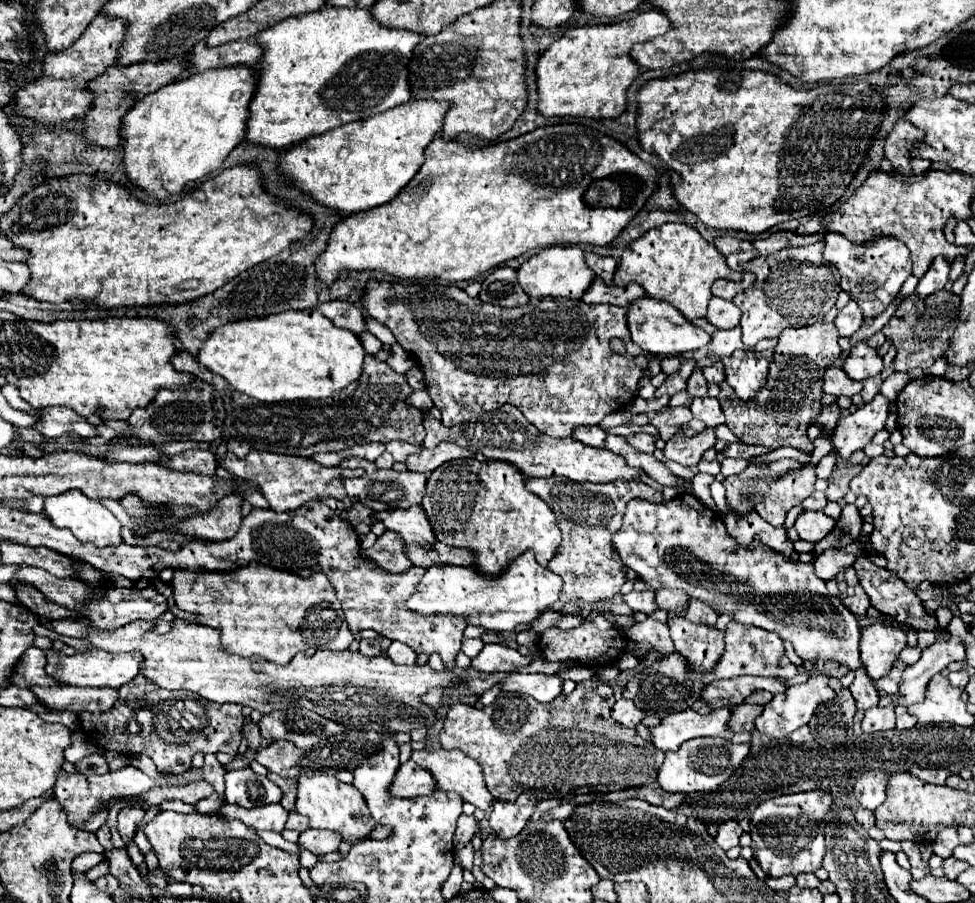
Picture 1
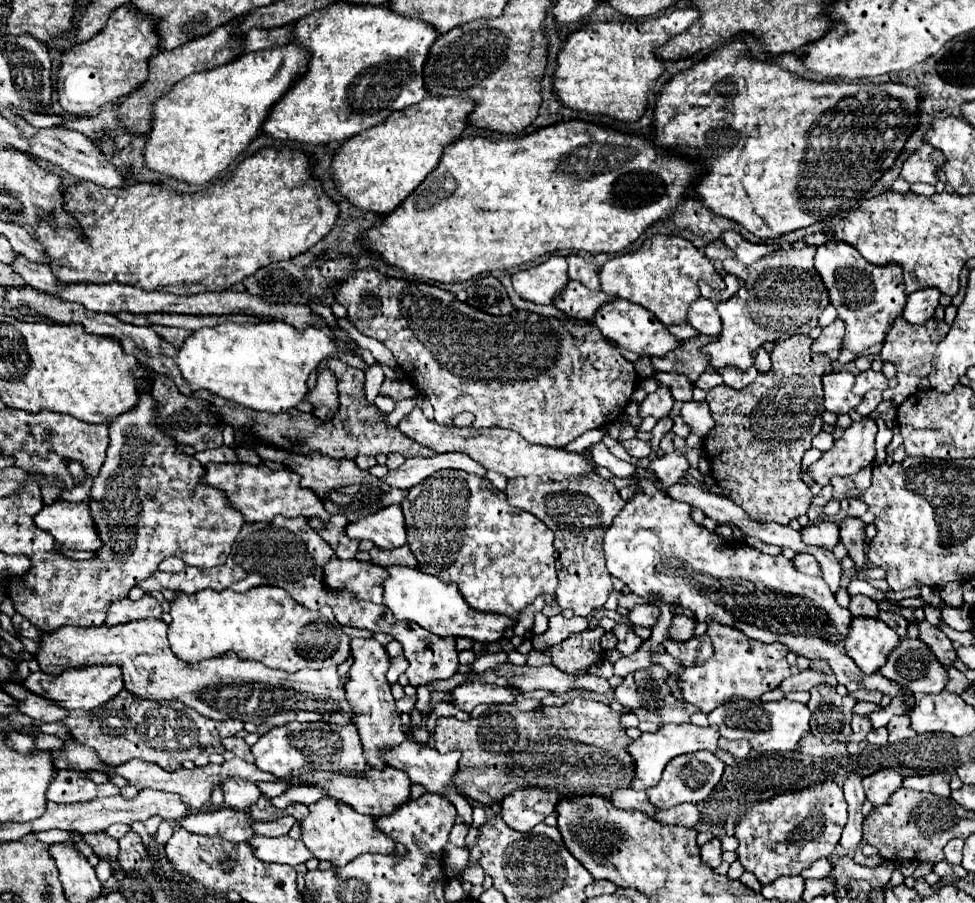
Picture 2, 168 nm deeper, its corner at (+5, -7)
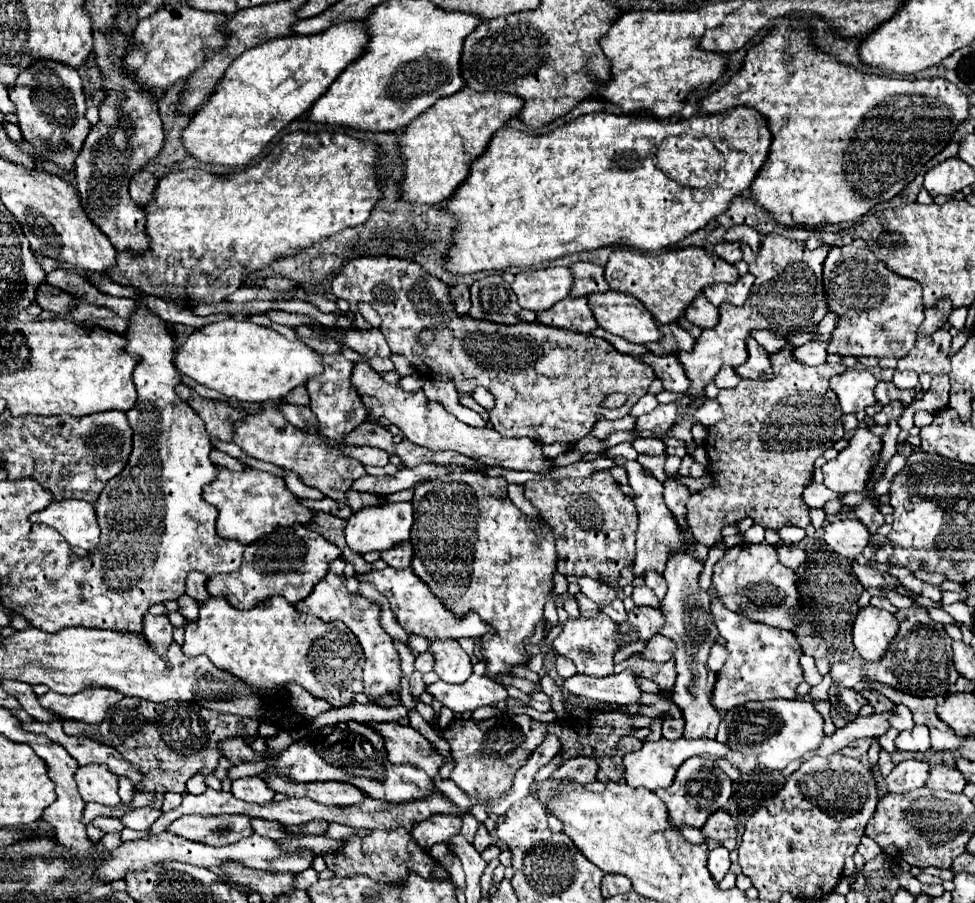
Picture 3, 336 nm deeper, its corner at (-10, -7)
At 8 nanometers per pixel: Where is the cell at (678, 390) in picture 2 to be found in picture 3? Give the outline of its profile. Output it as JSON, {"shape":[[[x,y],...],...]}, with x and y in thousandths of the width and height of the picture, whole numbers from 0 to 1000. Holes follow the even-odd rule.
{"shape":[[[663,392],[658,401],[667,403],[673,412],[675,419],[681,421],[681,432],[691,434],[695,439],[706,436],[706,430],[710,427],[710,421],[702,416],[702,408],[697,408],[697,399],[691,392],[685,394],[673,394],[673,392]]]}

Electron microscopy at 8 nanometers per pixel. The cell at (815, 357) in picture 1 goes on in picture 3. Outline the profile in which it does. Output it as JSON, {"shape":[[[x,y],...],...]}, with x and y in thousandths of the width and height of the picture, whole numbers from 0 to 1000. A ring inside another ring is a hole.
{"shape":[[[806,381],[800,390],[790,392],[792,408],[796,414],[794,421],[786,421],[786,423],[761,421],[755,430],[738,432],[734,441],[743,454],[743,467],[736,467],[734,472],[726,474],[722,496],[728,505],[726,523],[734,529],[736,538],[710,547],[710,551],[704,558],[706,580],[710,585],[712,596],[718,602],[724,602],[724,605],[734,602],[736,598],[741,598],[738,594],[741,583],[757,578],[765,571],[771,574],[773,580],[779,580],[786,587],[794,587],[794,589],[798,589],[802,583],[827,585],[831,580],[831,569],[829,569],[829,560],[825,558],[823,545],[833,534],[835,509],[866,483],[862,447],[849,421],[853,414],[868,412],[868,405],[864,401],[862,403],[847,401],[841,405],[821,403],[821,399],[812,399],[812,385],[816,383]]]}

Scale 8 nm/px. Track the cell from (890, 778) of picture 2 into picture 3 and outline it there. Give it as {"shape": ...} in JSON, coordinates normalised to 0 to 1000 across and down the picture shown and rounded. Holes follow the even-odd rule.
{"shape":[[[929,842],[919,846],[909,862],[911,877],[933,877],[933,875],[950,870],[952,850],[954,846],[946,842]]]}

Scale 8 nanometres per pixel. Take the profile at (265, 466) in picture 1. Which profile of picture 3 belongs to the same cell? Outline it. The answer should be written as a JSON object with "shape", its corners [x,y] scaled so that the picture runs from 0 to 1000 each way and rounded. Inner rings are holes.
{"shape":[[[226,518],[224,529],[209,538],[209,554],[224,563],[222,587],[228,596],[240,596],[246,602],[258,602],[261,598],[271,596],[287,583],[299,583],[304,578],[318,580],[322,578],[322,565],[308,558],[308,551],[302,549],[287,527],[277,523],[250,518],[248,523],[236,523]]]}

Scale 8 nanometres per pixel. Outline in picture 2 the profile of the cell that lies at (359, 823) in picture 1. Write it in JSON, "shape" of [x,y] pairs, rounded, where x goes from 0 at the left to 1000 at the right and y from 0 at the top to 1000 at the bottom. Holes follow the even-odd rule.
{"shape":[[[327,886],[317,893],[317,904],[311,908],[311,935],[321,944],[325,952],[335,952],[342,959],[354,959],[364,952],[368,946],[374,944],[389,944],[389,946],[403,946],[405,930],[397,928],[385,915],[383,904],[374,904],[362,899],[362,895],[354,895],[352,890],[342,890],[342,886]]]}

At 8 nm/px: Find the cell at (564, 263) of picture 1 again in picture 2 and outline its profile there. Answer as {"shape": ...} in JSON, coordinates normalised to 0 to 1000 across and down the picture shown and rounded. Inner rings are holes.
{"shape":[[[565,283],[553,295],[524,303],[524,312],[532,330],[547,337],[567,337],[567,328],[584,312],[582,288]]]}

